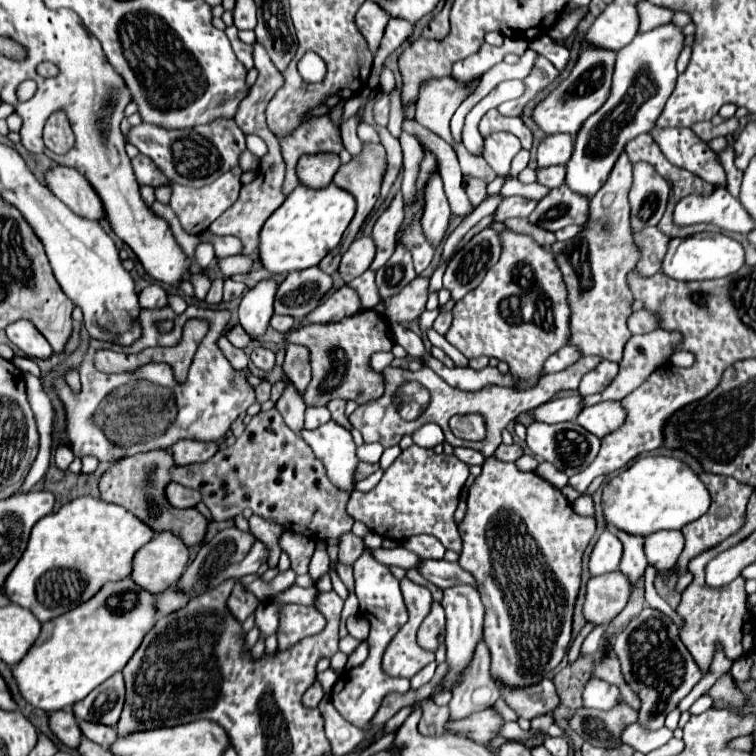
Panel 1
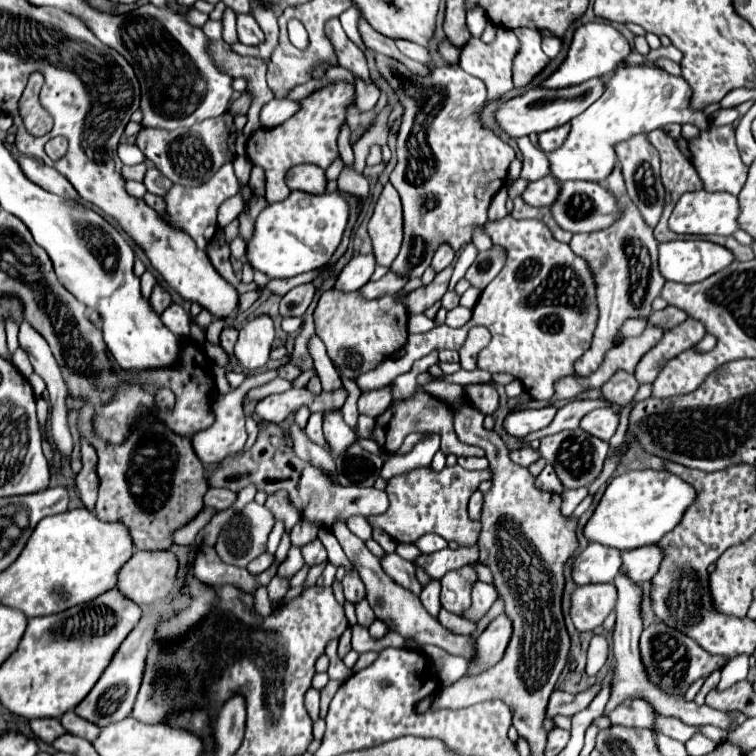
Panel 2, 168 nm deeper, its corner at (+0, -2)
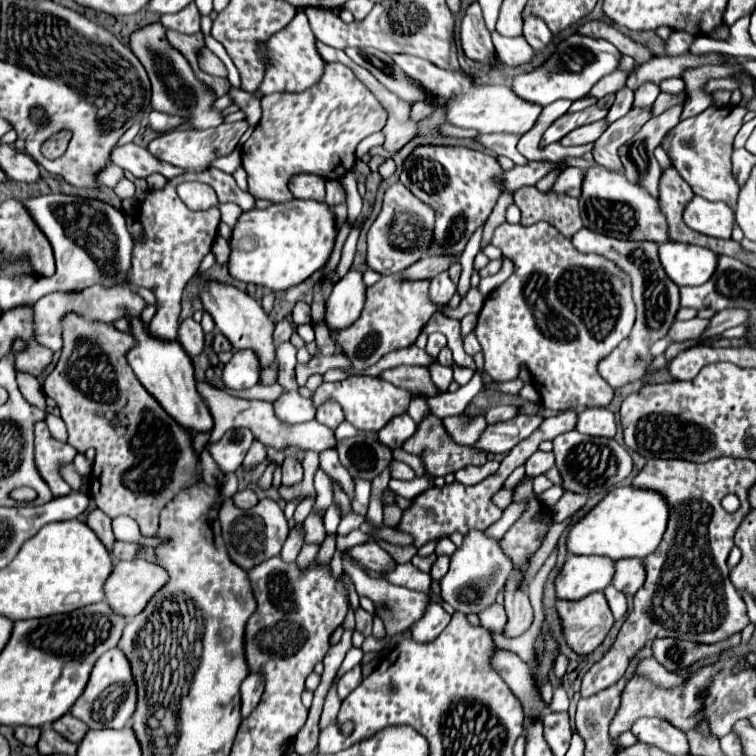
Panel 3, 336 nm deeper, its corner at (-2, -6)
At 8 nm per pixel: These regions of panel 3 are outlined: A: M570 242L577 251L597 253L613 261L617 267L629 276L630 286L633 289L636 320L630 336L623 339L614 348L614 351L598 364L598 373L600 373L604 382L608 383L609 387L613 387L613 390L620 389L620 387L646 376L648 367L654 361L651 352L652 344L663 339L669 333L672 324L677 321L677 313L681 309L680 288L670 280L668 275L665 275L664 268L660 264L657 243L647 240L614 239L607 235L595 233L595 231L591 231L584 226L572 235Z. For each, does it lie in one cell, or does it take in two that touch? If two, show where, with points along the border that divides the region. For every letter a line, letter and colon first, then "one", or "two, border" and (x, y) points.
A: one

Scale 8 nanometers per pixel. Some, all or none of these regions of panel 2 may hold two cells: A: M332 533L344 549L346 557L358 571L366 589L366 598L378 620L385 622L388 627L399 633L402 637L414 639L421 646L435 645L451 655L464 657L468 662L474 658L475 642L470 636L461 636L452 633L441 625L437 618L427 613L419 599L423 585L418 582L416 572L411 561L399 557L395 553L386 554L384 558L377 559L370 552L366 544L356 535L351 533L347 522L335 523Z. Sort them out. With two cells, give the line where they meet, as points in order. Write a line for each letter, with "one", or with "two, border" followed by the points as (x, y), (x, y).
A: two, border (381, 561), (380, 564), (383, 570), (397, 584), (418, 596)

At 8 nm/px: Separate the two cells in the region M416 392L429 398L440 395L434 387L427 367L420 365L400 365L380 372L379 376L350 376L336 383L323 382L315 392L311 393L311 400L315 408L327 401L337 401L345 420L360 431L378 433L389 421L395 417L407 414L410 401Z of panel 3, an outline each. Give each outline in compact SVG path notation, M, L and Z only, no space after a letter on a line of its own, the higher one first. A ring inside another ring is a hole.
M400 365L398 367L388 368L380 372L379 376L384 381L393 383L396 387L427 395L429 398L440 395L438 389L434 387L430 372L427 367L420 365Z
M350 376L336 383L323 382L315 392L311 393L310 398L315 408L327 401L337 401L344 411L346 421L360 431L377 434L392 419L407 414L412 396L411 391L396 387L393 383L381 379L380 376Z

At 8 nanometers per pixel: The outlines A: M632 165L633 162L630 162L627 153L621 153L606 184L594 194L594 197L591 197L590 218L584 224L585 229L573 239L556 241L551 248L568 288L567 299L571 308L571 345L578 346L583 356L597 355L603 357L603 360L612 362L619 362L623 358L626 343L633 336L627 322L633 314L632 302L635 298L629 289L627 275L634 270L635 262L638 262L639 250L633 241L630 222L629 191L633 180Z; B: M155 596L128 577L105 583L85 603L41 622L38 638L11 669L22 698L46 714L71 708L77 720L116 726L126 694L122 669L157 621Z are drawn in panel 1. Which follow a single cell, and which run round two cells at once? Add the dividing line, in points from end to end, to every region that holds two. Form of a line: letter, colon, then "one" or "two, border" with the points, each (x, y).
A: one
B: two, border (121, 672), (119, 670), (114, 672), (71, 708)

